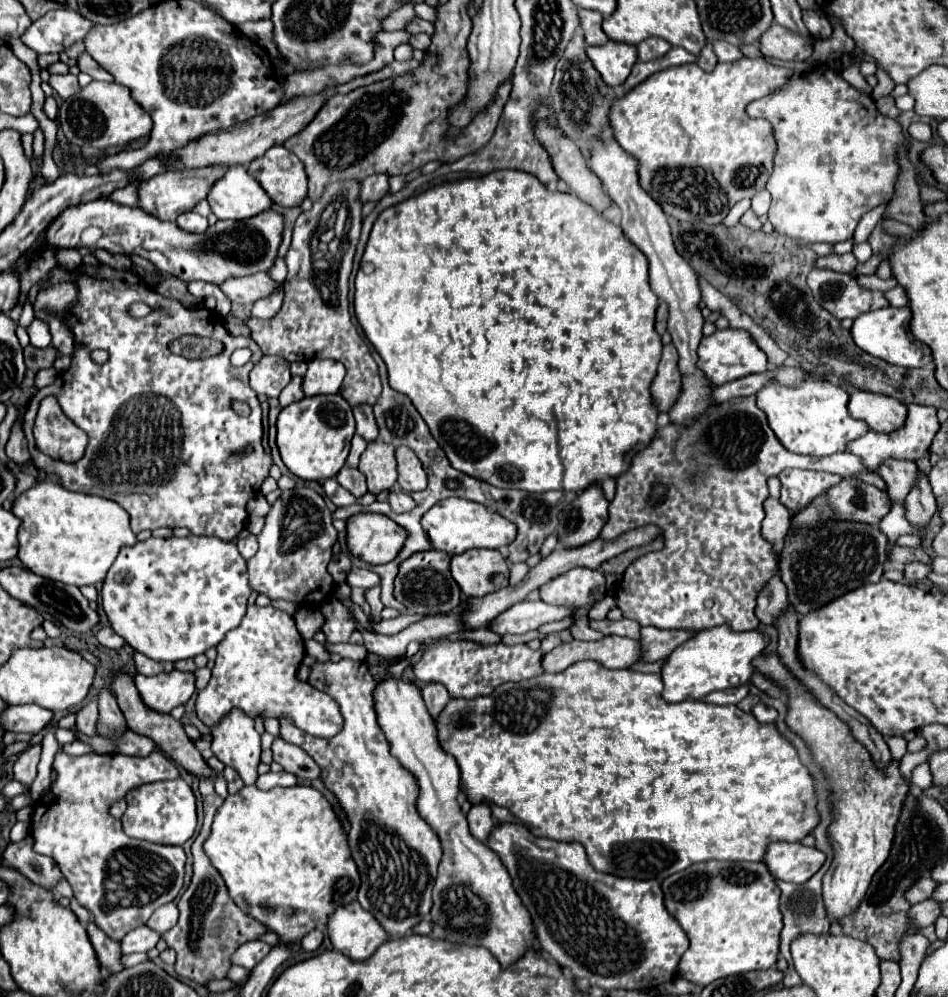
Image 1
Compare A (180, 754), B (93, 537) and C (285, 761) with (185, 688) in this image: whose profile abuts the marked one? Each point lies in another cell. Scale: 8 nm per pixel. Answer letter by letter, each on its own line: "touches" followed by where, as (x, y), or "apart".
A: touches (144, 701)
B: apart
C: apart

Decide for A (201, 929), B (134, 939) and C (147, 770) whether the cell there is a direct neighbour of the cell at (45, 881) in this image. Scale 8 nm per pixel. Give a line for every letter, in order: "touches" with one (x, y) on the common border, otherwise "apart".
A: apart
B: apart
C: touches (46, 855)

